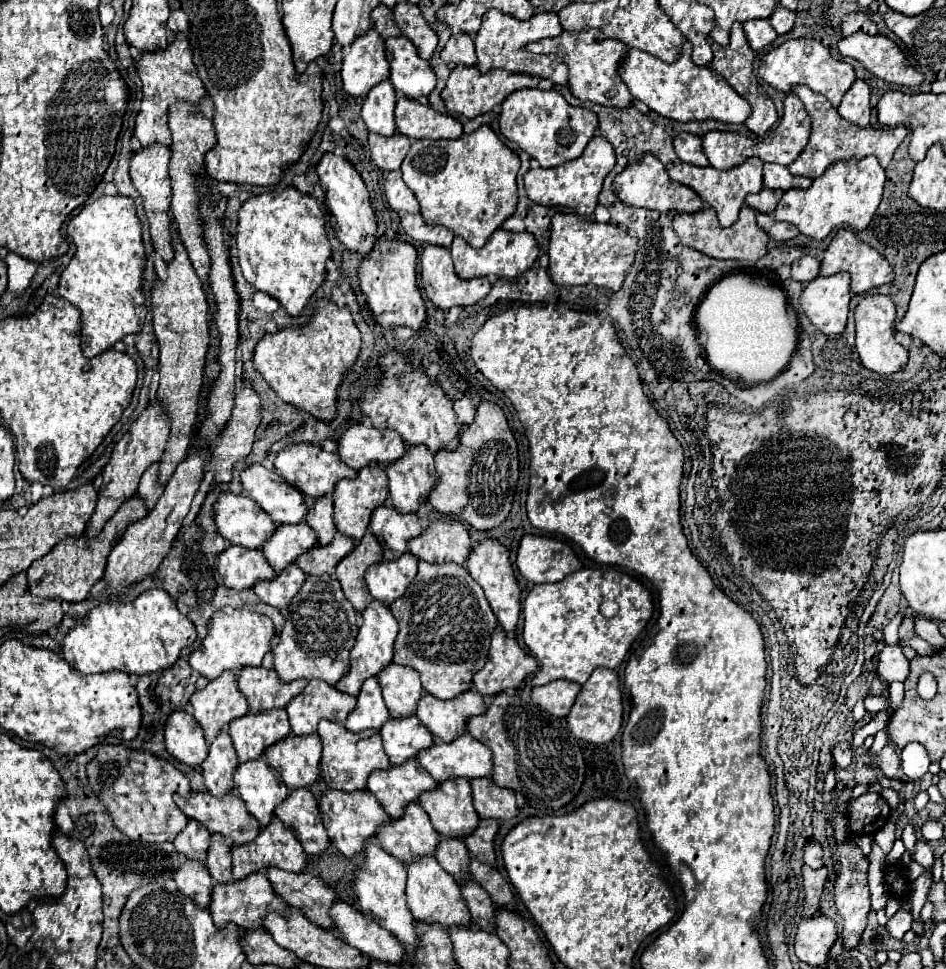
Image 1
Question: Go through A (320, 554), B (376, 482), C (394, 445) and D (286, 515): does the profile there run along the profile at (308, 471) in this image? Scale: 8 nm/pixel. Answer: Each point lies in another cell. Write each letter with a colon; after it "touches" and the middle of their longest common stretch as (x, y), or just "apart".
A: apart
B: touches (345, 478)
C: touches (345, 463)
D: touches (292, 485)

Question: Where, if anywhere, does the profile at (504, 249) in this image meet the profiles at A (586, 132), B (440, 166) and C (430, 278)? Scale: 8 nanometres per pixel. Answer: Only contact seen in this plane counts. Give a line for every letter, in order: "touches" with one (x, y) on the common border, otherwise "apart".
A: apart
B: touches (474, 246)
C: touches (457, 273)

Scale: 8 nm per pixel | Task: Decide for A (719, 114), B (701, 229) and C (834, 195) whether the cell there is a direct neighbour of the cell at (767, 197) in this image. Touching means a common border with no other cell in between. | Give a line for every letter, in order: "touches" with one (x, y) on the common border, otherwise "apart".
A: apart
B: touches (751, 207)
C: touches (778, 202)

